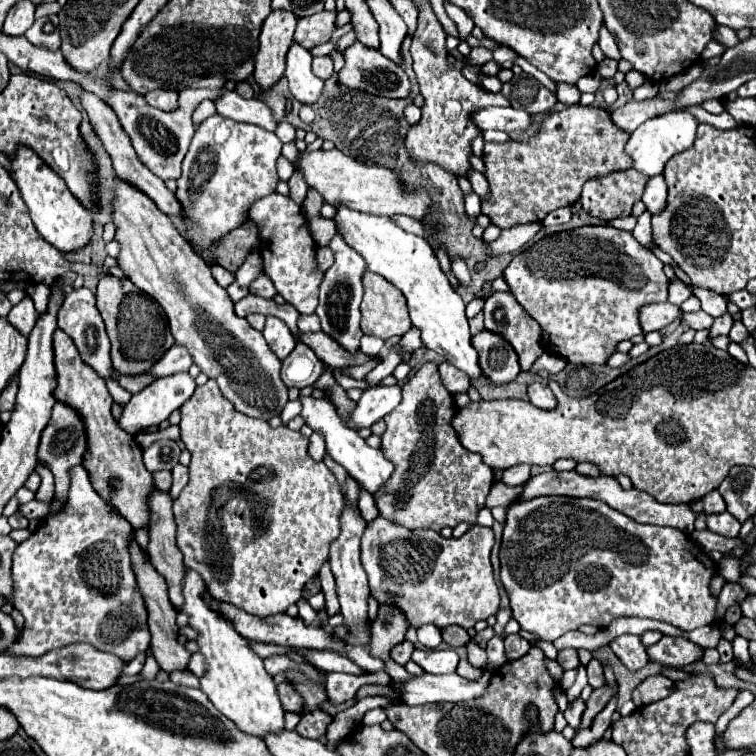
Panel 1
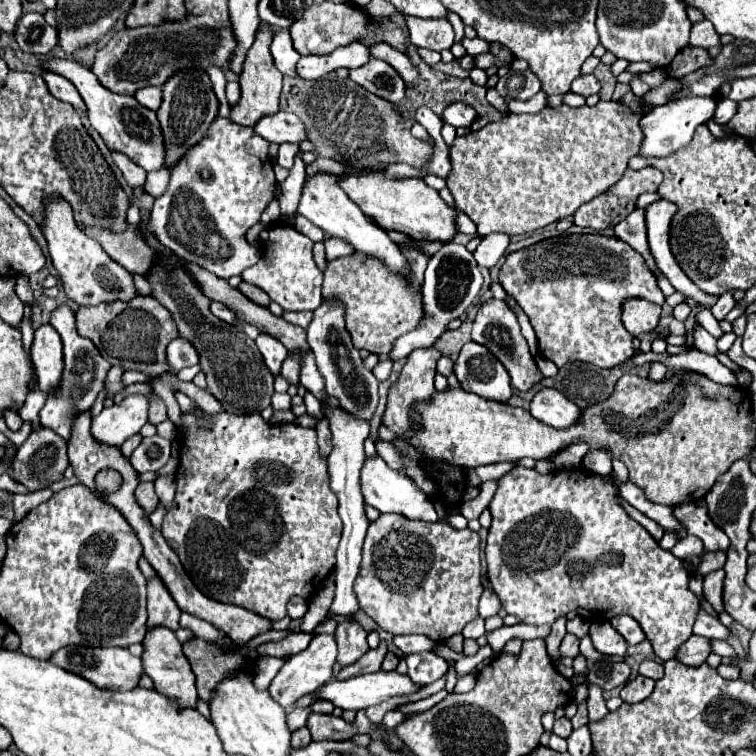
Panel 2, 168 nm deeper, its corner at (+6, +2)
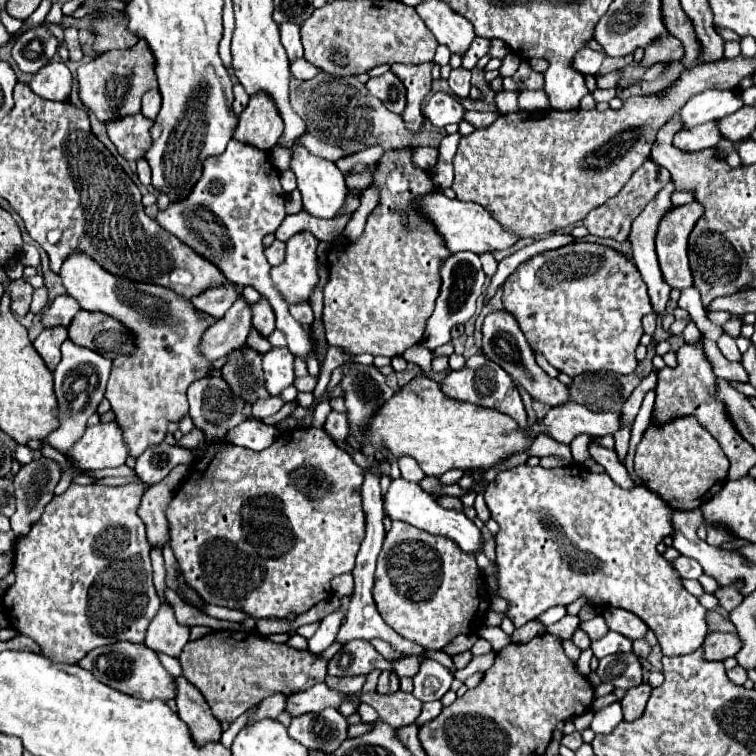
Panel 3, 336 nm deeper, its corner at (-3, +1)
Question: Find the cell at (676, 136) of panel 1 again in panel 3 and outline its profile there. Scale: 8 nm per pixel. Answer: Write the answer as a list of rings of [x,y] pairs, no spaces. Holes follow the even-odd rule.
[[[702,91],[680,109],[682,129],[692,129],[706,121],[722,119],[738,111],[742,105],[744,103],[738,91]]]

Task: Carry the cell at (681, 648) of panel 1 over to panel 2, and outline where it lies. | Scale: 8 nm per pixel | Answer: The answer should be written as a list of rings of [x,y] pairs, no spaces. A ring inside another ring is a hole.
[[[691,636],[677,652],[677,660],[687,666],[701,666],[711,654],[711,640],[703,636]]]

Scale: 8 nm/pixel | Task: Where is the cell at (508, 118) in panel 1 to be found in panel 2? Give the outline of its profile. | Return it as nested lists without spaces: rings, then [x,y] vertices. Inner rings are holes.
[[[463,102],[449,104],[449,106],[443,110],[443,122],[451,124],[451,126],[455,126],[455,128],[459,128],[459,126],[469,128],[475,118],[477,118],[477,112],[475,112],[471,106],[463,104]]]

